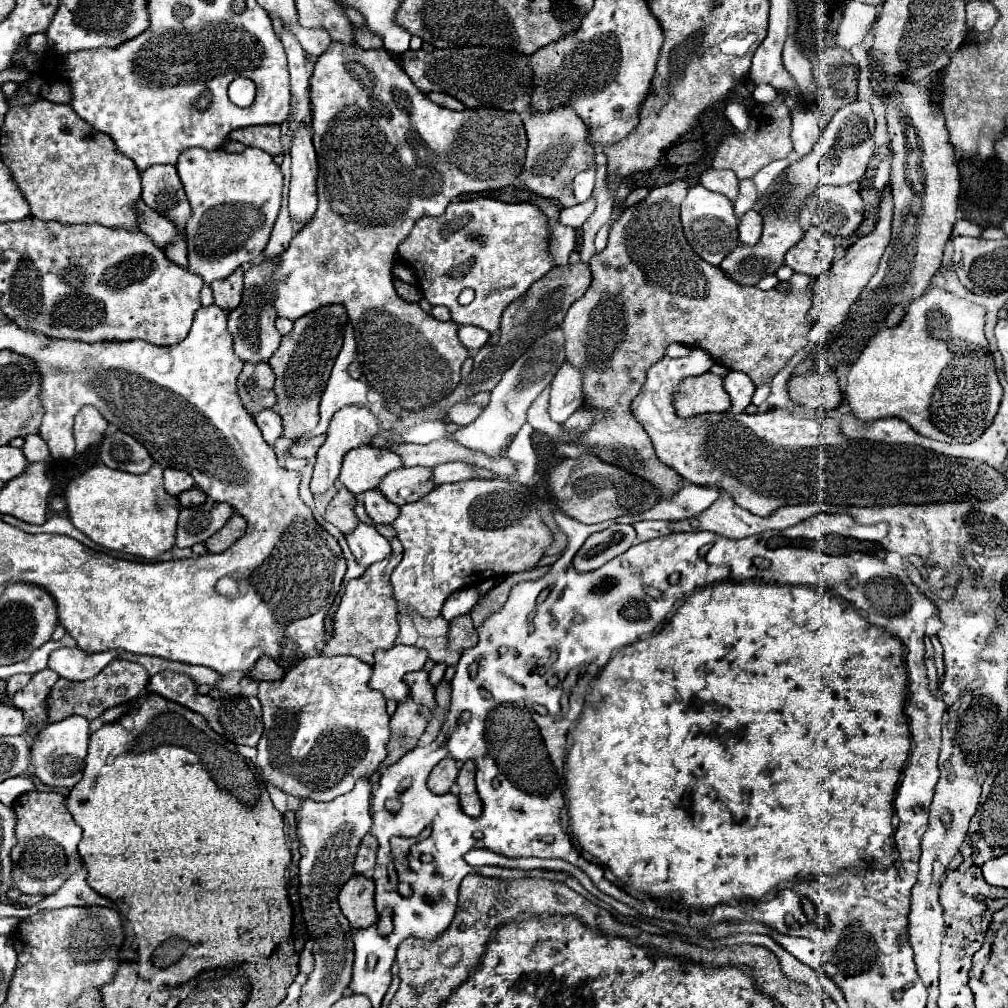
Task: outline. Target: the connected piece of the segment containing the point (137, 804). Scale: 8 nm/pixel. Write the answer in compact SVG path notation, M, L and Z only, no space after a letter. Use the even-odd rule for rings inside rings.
M139 696L131 710L117 722L103 724L101 730L93 732L89 738L89 754L85 758L85 772L81 782L69 792L67 808L73 814L75 822L83 828L83 840L79 842L79 854L87 866L87 882L101 896L113 900L121 912L133 924L135 938L139 942L139 966L143 978L159 978L163 984L177 986L199 972L233 966L245 967L245 962L257 962L263 956L269 956L271 950L291 934L291 904L287 898L287 880L285 870L291 862L291 852L287 846L287 836L283 832L283 816L275 810L267 788L257 778L257 770L249 764L239 752L237 746L223 736L219 736L207 720L189 708L165 700L161 696Z

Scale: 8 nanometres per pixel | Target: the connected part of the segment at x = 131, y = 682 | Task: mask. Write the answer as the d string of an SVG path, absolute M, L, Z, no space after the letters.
M113 660L109 662L99 676L89 678L87 682L71 682L67 678L59 678L57 684L51 688L51 694L47 698L47 724L51 722L59 722L67 716L79 714L87 720L95 720L99 718L107 708L113 708L115 704L125 704L135 700L141 690L147 686L149 682L149 674L147 670L143 670L143 666L129 662L129 660Z

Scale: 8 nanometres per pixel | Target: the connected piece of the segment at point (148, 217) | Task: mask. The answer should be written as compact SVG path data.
M137 200L137 218L139 230L145 232L159 248L165 248L177 236L173 222L169 222L165 216L157 214L149 206L145 206L143 200Z

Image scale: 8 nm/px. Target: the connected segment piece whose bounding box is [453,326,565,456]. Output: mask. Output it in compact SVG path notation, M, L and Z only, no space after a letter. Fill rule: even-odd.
M555 326L545 336L539 336L529 346L529 350L523 352L523 356L503 374L501 382L491 390L491 402L483 410L483 414L475 422L471 422L469 426L463 426L461 430L457 430L453 434L453 438L459 444L463 444L465 448L485 452L487 456L503 456L507 438L511 434L519 432L519 428L527 420L527 410L529 410L531 402L551 384L553 376L557 374L557 370L565 362L563 346L565 346L565 334L563 334L561 326Z

